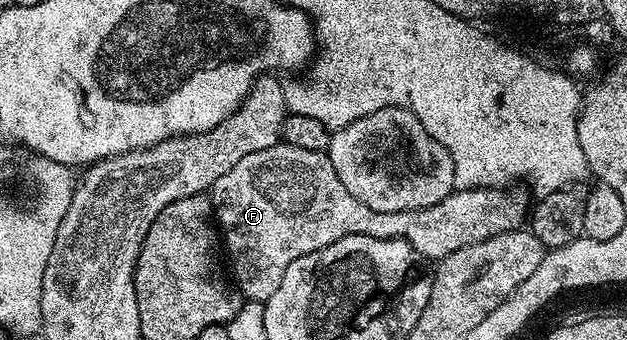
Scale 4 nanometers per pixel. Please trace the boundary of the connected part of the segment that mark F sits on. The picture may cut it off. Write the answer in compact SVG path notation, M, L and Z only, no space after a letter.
M279 143L264 151L244 155L244 159L240 159L228 175L220 175L220 179L216 179L208 196L214 205L214 219L224 242L233 284L246 301L264 303L274 294L276 287L280 287L280 279L284 279L284 271L293 261L304 255L312 255L312 251L320 251L336 243L336 239L344 239L348 235L407 241L427 262L437 263L443 257L452 255L452 251L460 251L460 247L472 247L472 243L517 229L527 220L528 205L526 209L524 194L510 192L514 191L459 189L432 207L416 211L372 211L372 207L364 207L364 203L360 203L356 195L351 195L344 183L340 183L340 175L336 175L336 167L332 167L326 153L304 151L304 147Z

